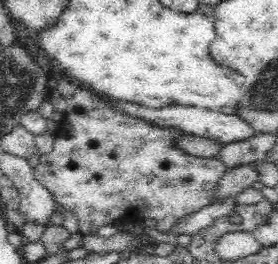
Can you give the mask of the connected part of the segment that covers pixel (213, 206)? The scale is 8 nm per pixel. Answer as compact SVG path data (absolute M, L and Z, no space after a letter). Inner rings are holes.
M235 197L226 198L221 202L215 201L197 212L185 216L185 218L179 220L179 224L175 224L173 230L169 230L166 233L172 233L175 236L179 236L179 234L189 234L192 236L198 230L209 226L216 218L229 216L236 205Z

